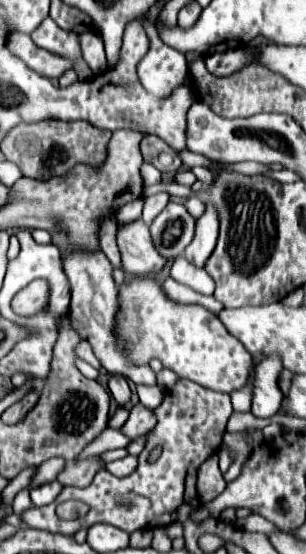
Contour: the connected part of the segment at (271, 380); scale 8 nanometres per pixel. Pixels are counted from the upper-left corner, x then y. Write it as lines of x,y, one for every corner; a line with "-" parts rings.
277,356
265,358
255,370
255,392
253,392
253,416
271,418
277,414
283,394
277,386
277,378
283,370
283,364

